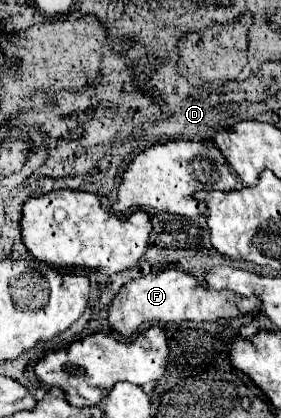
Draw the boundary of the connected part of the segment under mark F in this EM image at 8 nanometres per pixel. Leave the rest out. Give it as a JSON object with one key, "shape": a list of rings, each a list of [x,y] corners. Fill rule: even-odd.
{"shape":[[[159,271],[149,273],[139,279],[127,281],[121,291],[113,297],[109,305],[109,327],[115,331],[135,331],[135,329],[147,329],[147,327],[161,327],[167,323],[185,323],[185,321],[199,321],[201,323],[213,323],[219,319],[235,319],[247,313],[257,313],[257,297],[241,297],[233,291],[215,291],[197,281],[193,275],[183,271]],[[191,297],[191,299],[189,299]],[[235,309],[241,309],[235,313]]]}

